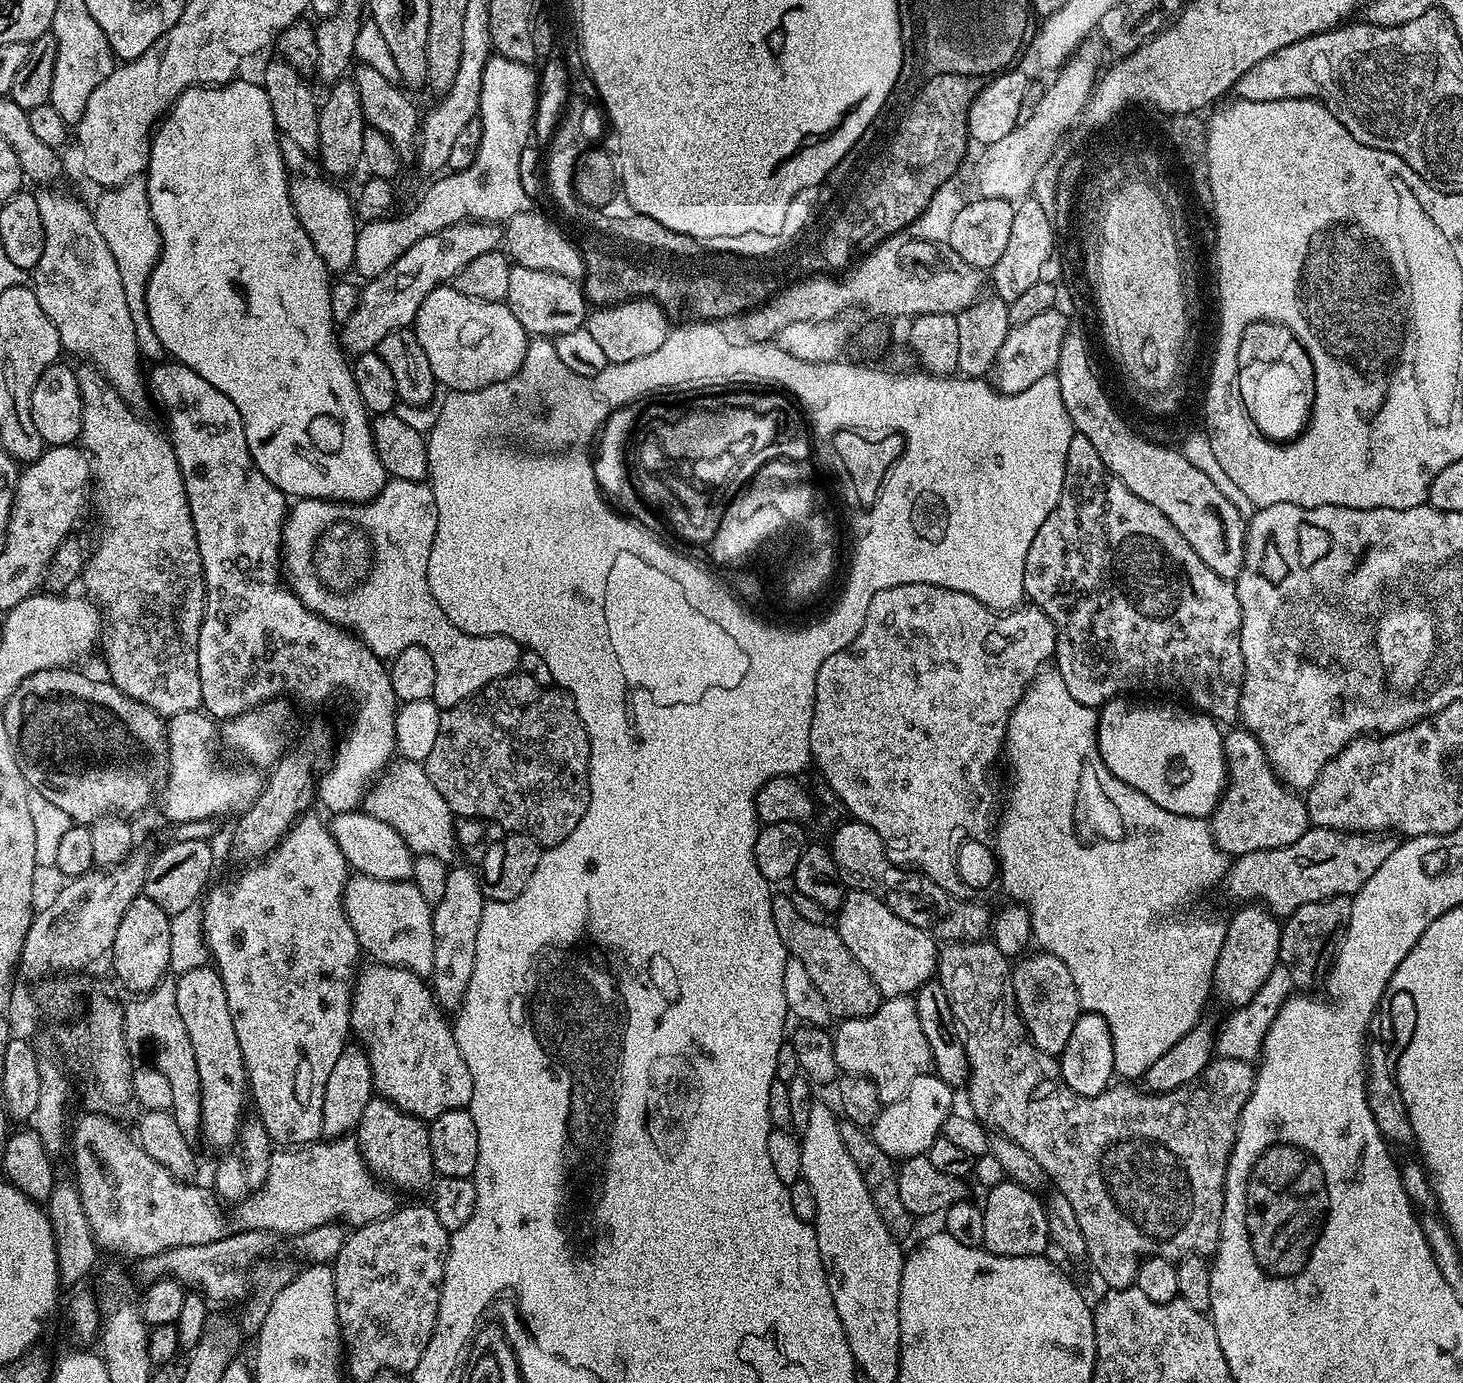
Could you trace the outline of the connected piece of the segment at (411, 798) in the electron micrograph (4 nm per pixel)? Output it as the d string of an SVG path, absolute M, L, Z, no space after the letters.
M403 758L393 761L365 793L362 808L367 814L392 826L417 855L430 855L450 864L454 862L456 852L459 853L454 814L421 763Z

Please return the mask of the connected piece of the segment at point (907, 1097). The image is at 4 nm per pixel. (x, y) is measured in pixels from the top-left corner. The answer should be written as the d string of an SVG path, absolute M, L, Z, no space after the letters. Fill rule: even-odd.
M934 1074L914 1078L902 1098L881 1107L880 1117L870 1128L872 1139L886 1155L900 1162L909 1160L912 1156L925 1155L937 1136L943 1133L946 1118L954 1111L952 1096L954 1090L950 1085Z

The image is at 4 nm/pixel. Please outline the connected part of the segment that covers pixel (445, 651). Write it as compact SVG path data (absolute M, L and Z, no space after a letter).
M389 479L385 483L384 489L376 497L363 504L346 504L343 500L306 500L300 498L291 505L284 522L282 568L286 573L287 583L292 591L309 610L317 612L323 620L337 624L341 630L347 630L349 633L355 634L381 660L391 661L392 657L396 656L406 646L422 646L426 650L426 654L430 654L430 658L434 658L434 694L432 700L443 710L453 708L468 696L482 691L490 682L517 671L520 667L522 645L514 642L514 638L506 638L505 636L466 634L462 630L458 630L458 626L454 626L454 622L450 622L450 618L446 618L442 606L438 606L438 602L434 602L434 594L430 594L430 586L428 585L428 563L430 562L430 546L434 546L434 534L437 526L438 506L432 493L432 485L428 482Z

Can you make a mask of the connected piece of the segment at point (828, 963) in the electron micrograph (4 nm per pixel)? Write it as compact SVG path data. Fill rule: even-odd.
M773 895L772 913L774 914L774 927L778 930L778 938L788 947L788 955L798 958L802 967L810 973L810 979L822 998L826 998L826 1006L830 1006L830 1014L840 1020L853 1020L866 1018L878 1010L882 997L878 986L874 986L874 978L862 970L858 958L846 950L846 942L837 934L831 923L819 924L802 918L798 910L794 910L791 895Z

